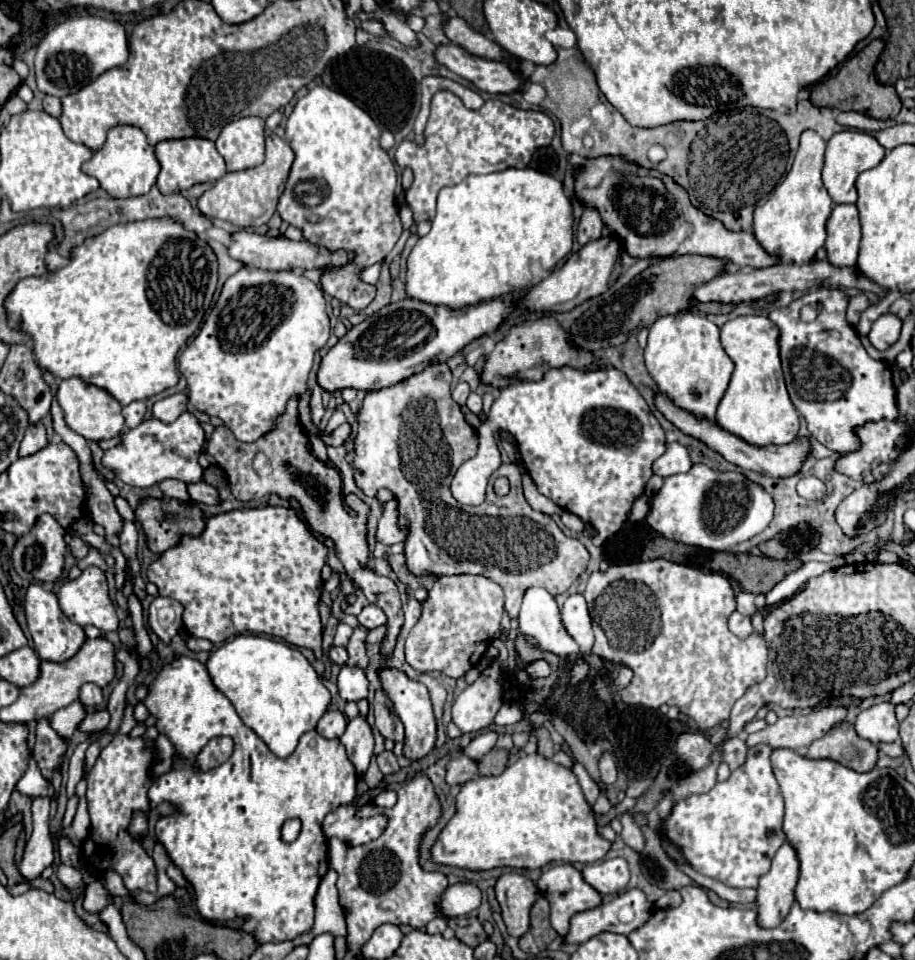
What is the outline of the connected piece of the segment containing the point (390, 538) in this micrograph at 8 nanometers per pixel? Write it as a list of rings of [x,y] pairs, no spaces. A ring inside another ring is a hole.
[[[390,500],[384,506],[384,514],[378,520],[378,528],[376,528],[376,540],[382,544],[400,544],[406,538],[406,532],[398,528],[396,524],[398,520],[398,510],[396,510],[396,500]]]

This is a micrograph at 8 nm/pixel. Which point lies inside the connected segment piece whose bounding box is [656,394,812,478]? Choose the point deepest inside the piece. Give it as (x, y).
(777, 461)

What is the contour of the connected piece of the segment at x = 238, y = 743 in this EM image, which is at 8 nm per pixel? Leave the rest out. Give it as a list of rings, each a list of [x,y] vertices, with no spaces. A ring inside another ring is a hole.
[[[174,654],[156,674],[142,702],[156,718],[158,732],[166,734],[176,750],[170,772],[156,778],[148,788],[150,808],[162,802],[174,806],[170,816],[158,816],[154,824],[156,838],[166,848],[168,858],[192,884],[198,914],[208,922],[242,918],[244,924],[240,930],[254,936],[256,944],[286,942],[310,932],[314,926],[314,896],[320,880],[328,872],[328,840],[322,832],[322,820],[328,812],[350,804],[356,796],[358,778],[340,740],[326,740],[312,730],[300,738],[298,748],[288,758],[274,756],[264,740],[240,720],[232,702],[214,688],[206,664],[188,656]],[[214,736],[230,736],[234,740],[232,756],[212,770],[196,770],[198,752]],[[290,818],[302,820],[302,832],[294,842],[284,842],[280,828]]]

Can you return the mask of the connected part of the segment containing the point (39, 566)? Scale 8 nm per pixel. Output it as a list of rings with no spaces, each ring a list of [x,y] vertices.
[[[40,516],[34,528],[18,538],[12,550],[12,562],[16,572],[30,582],[54,582],[64,570],[64,554],[66,554],[64,536],[66,530],[58,524],[58,520],[54,520],[54,516]]]

